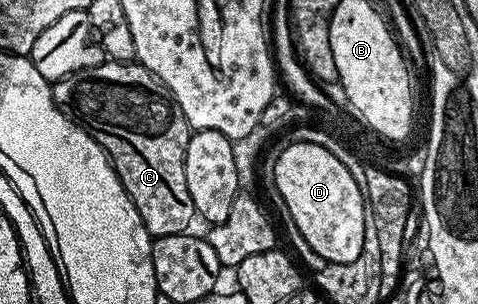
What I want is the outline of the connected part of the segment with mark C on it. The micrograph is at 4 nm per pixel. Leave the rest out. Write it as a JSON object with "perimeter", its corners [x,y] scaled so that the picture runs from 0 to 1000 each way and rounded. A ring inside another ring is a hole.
{"perimeter":[[[224,194],[211,214],[111,270],[109,289],[115,352],[192,457],[201,457],[230,520],[259,628],[268,628],[268,655],[285,668],[293,737],[310,747],[316,783],[391,763],[397,737],[410,727],[402,641],[393,641],[393,589],[385,589],[385,523],[402,428],[339,270],[280,201]]]}

